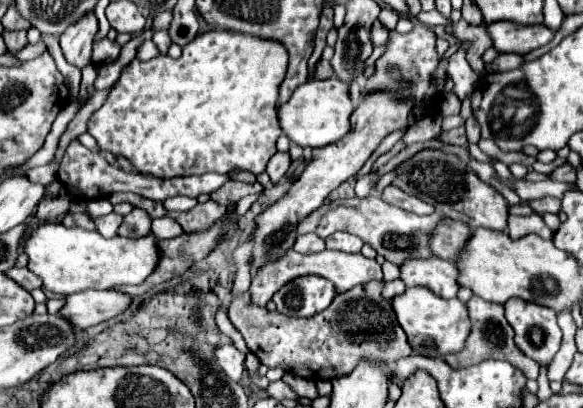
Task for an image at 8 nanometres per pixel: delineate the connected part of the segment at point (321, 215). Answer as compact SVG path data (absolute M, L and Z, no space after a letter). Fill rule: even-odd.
M376 194L368 198L359 199L354 197L354 205L346 206L322 206L320 210L312 212L298 224L298 234L308 234L314 232L320 238L328 238L336 230L346 230L356 236L360 236L366 244L370 244L378 254L382 254L388 262L402 264L408 258L432 258L430 250L430 236L432 230L442 222L442 214L434 212L428 216L418 216L404 212L396 206L386 206L382 198L376 198Z

